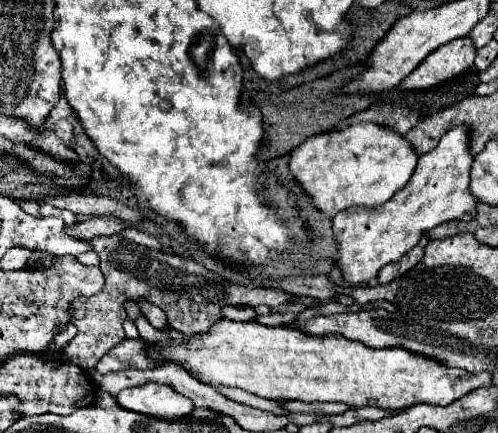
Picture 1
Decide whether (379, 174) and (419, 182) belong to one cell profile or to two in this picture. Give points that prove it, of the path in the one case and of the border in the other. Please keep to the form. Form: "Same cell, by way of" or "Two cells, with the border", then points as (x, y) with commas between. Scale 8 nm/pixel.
Two cells, with the border (357, 207), (373, 210), (387, 203), (396, 194), (396, 191), (403, 189), (404, 185), (408, 184), (412, 173), (416, 170), (419, 156)

